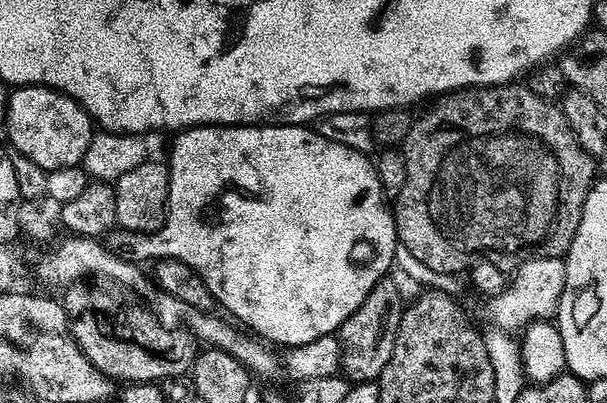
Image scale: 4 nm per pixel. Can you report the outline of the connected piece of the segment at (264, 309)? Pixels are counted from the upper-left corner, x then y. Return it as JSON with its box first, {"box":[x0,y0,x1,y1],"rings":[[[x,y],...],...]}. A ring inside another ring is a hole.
{"box":[111,125,398,349],"rings":[[[209,125],[206,127],[189,127],[179,132],[173,139],[176,140],[172,143],[172,152],[169,153],[168,159],[166,158],[166,166],[168,168],[168,212],[164,218],[164,223],[157,231],[153,231],[150,235],[137,235],[135,231],[117,230],[115,234],[111,236],[111,239],[113,238],[113,244],[111,243],[111,246],[120,258],[129,261],[141,261],[140,259],[149,259],[149,261],[155,261],[157,259],[177,259],[178,261],[182,261],[202,279],[206,285],[206,289],[210,289],[210,293],[216,298],[217,304],[219,304],[221,308],[224,306],[225,309],[229,311],[227,314],[231,316],[233,320],[239,321],[241,324],[244,322],[245,325],[243,324],[243,326],[245,328],[252,327],[248,329],[250,329],[253,336],[259,337],[269,344],[281,343],[284,349],[291,349],[298,345],[306,345],[310,341],[314,341],[323,335],[339,332],[341,325],[354,313],[354,309],[358,309],[358,305],[362,305],[366,293],[370,293],[370,289],[374,289],[374,285],[377,281],[385,278],[385,276],[389,274],[388,266],[391,265],[392,258],[395,257],[396,251],[398,252],[396,221],[389,204],[385,200],[384,192],[380,190],[380,182],[376,176],[373,160],[369,158],[365,152],[355,151],[346,145],[338,145],[334,141],[326,141],[326,137],[318,137],[318,133],[313,131],[311,126],[308,125]]]}

